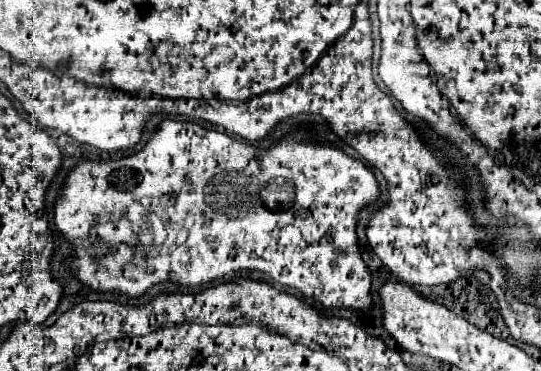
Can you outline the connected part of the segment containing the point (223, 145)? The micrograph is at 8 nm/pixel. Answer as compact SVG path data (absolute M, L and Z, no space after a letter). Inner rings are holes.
M163 120L159 130L151 136L151 140L145 144L145 148L129 158L121 158L121 160L113 160L113 162L93 162L93 160L81 160L75 170L69 172L67 176L67 184L61 190L61 198L55 204L55 226L57 230L67 238L73 240L75 244L75 260L71 260L71 268L75 278L79 278L83 284L89 286L95 291L116 291L126 296L141 296L145 294L143 288L151 288L153 284L161 284L161 282L177 282L183 286L201 286L205 282L211 280L219 280L225 276L241 276L247 270L249 272L267 272L269 278L277 284L283 286L293 286L297 290L303 292L305 298L313 298L317 302L321 302L327 308L353 308L353 310L367 310L371 306L371 272L365 266L361 254L359 254L359 244L357 244L357 234L355 234L355 224L357 224L357 216L359 210L363 206L367 206L369 202L375 202L379 196L379 184L375 174L363 166L359 160L353 160L351 156L343 154L339 148L335 146L319 146L319 144L311 144L305 136L305 132L293 132L291 136L283 138L281 144L277 144L275 148L269 150L257 150L249 144L237 144L231 136L217 132L217 130L205 130L199 124L191 124L191 122L175 122L175 120ZM101 216L101 220L111 220L111 218L127 218L133 224L133 232L137 234L137 244L139 246L131 246L133 248L133 260L129 264L125 264L121 268L121 274L113 277L107 269L95 262L95 254L89 254L87 248L95 248L95 242L89 242L89 232L91 232L91 224L97 222L97 218Z

